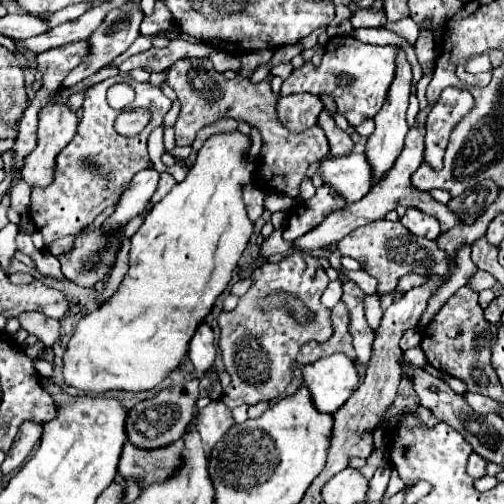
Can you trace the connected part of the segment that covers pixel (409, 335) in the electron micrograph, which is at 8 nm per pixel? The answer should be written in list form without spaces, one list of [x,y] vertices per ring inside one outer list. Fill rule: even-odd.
[[[409,329],[409,331],[405,331],[405,335],[403,335],[403,339],[401,339],[401,349],[403,349],[403,351],[413,349],[413,347],[417,347],[419,343],[421,343],[421,333],[415,331],[415,329]]]

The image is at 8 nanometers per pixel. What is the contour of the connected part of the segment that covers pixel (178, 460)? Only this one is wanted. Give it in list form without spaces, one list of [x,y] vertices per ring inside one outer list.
[[[177,439],[159,449],[141,449],[133,443],[125,443],[119,475],[123,479],[133,479],[141,489],[153,483],[165,483],[183,465],[183,439]]]

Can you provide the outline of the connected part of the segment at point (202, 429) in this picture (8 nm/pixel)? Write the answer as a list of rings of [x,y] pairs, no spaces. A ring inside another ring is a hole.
[[[211,401],[203,413],[197,411],[195,413],[195,429],[199,431],[201,435],[201,441],[203,441],[203,449],[207,453],[207,459],[215,447],[215,443],[233,427],[233,415],[231,415],[231,409],[223,403],[223,401]]]

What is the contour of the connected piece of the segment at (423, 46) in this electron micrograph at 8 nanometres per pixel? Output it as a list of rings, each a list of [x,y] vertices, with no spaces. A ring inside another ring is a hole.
[[[429,31],[421,33],[421,37],[417,39],[415,53],[417,53],[417,61],[421,65],[423,75],[431,75],[433,63],[435,63],[435,41]]]

